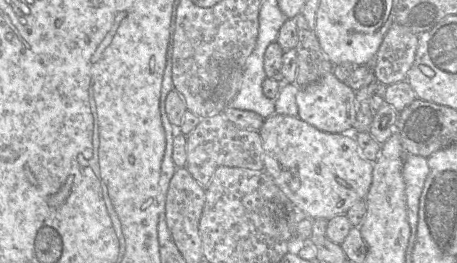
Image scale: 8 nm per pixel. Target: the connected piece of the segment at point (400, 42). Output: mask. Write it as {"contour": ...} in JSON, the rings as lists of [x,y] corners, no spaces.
{"contour":[[[394,22],[391,24],[373,60],[372,72],[378,82],[388,86],[406,80],[418,37]]]}

